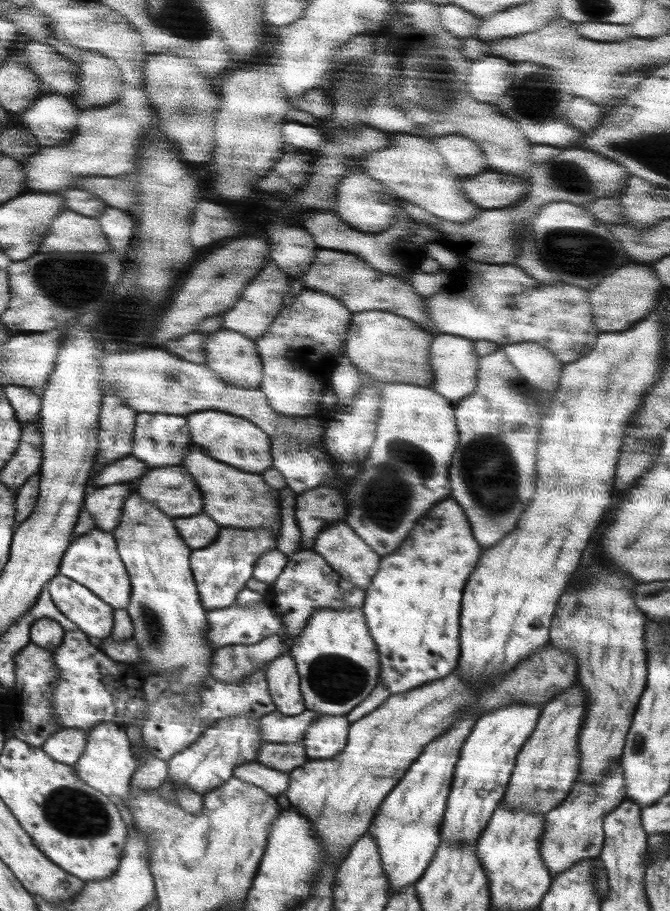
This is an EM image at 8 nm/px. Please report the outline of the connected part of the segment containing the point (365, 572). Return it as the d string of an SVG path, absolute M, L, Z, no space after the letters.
M342 521L324 527L323 532L320 532L319 536L316 537L313 550L323 555L323 557L327 559L327 562L336 571L339 571L344 579L347 579L358 587L362 587L365 591L368 585L371 584L372 577L379 572L379 565L382 564L382 556L376 554L376 551L372 550L372 547L368 546L368 544L352 530L351 526L348 526L348 523Z

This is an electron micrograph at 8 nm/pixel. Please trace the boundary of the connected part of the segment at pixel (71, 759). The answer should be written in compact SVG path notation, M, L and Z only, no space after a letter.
M64 728L54 734L43 747L52 758L76 766L87 752L90 734L91 731L80 728Z

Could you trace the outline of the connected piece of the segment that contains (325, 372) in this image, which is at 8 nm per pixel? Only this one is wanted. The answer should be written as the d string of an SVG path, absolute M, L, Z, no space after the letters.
M306 290L295 298L292 304L284 305L263 334L256 340L264 364L263 384L258 387L268 398L268 406L280 416L300 416L315 414L325 410L320 400L326 387L331 386L330 360L340 358L346 350L348 329L351 328L352 312L343 302L332 295Z

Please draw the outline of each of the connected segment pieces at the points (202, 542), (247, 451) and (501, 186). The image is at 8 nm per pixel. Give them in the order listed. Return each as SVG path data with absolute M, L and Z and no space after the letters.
M205 512L192 517L175 517L175 520L180 534L194 551L216 542L224 527Z
M221 410L200 411L187 416L187 420L194 444L210 451L214 458L249 473L261 474L266 469L273 468L271 437L251 420Z
M493 169L463 178L463 190L466 198L480 209L507 208L519 201L528 191L528 180L507 176Z

